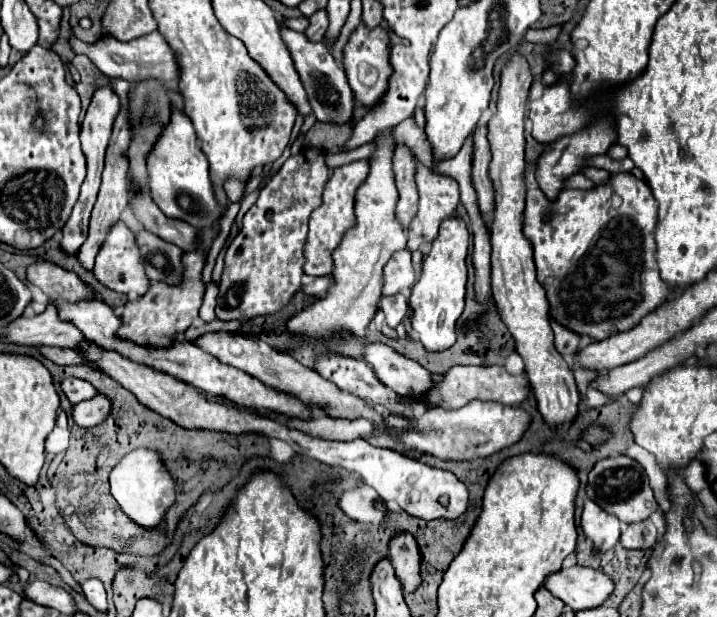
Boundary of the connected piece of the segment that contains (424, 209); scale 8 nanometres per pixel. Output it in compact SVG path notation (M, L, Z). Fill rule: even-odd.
M420 162L416 184L420 192L420 208L408 228L408 250L418 250L422 244L432 242L438 236L440 222L456 212L460 198L456 180L432 172Z

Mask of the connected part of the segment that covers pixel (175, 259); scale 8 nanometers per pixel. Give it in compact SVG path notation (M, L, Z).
M148 230L134 232L140 254L144 256L144 272L150 280L164 280L168 284L178 284L182 274L180 264L180 248L176 244L160 240L156 234Z

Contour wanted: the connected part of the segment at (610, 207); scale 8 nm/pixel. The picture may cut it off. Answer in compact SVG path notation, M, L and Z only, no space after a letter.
M618 172L610 174L610 178L604 184L596 184L590 190L562 190L556 200L548 200L540 188L530 188L526 192L526 208L524 208L524 236L534 248L534 262L538 272L538 282L544 286L548 302L550 302L550 316L570 328L576 334L586 334L596 340L604 340L606 336L612 336L614 332L624 332L636 326L648 312L656 310L662 302L668 300L668 288L664 288L664 280L660 280L660 270L656 264L656 198L652 196L652 190L648 188L646 180L638 180L632 172Z

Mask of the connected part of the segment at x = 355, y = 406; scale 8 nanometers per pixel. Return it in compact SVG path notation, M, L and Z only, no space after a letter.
M206 332L206 334L198 336L192 344L198 346L200 350L204 350L204 352L216 356L224 364L230 364L230 366L234 366L242 372L248 372L250 376L258 378L266 386L272 386L272 388L276 388L280 392L286 392L286 394L290 392L292 396L298 396L300 400L310 400L310 402L324 404L328 414L334 416L334 418L368 418L376 424L382 422L382 414L378 414L374 408L370 408L358 396L352 396L344 390L340 390L330 380L324 380L316 370L302 366L292 356L288 356L284 352L278 352L272 346L268 346L266 342L256 340L256 338L252 338L244 332Z

